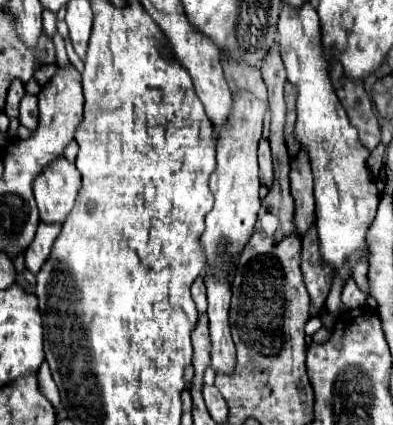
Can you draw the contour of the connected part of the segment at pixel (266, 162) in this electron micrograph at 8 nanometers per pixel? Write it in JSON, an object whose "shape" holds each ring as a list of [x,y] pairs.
{"shape":[[[268,139],[260,141],[258,149],[258,161],[260,161],[260,183],[268,189],[274,185],[274,167],[272,167],[272,155],[270,155],[270,145]]]}

